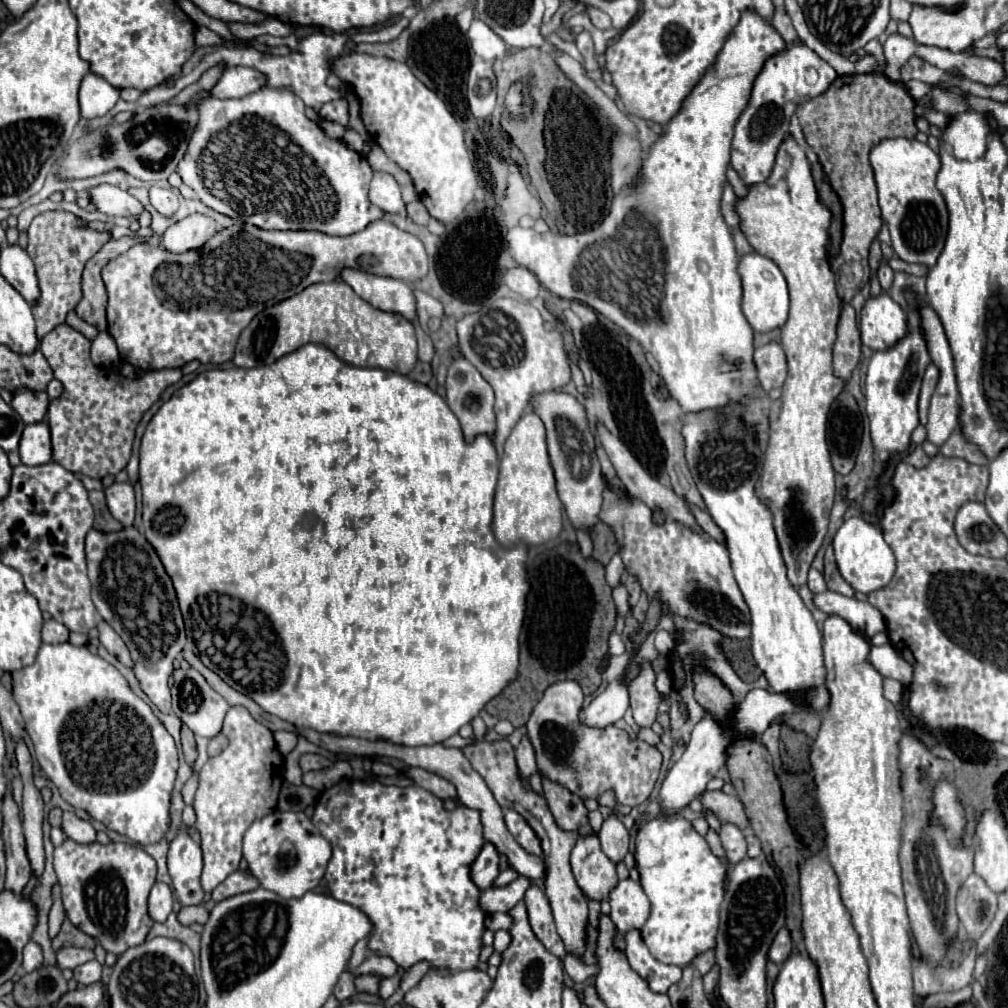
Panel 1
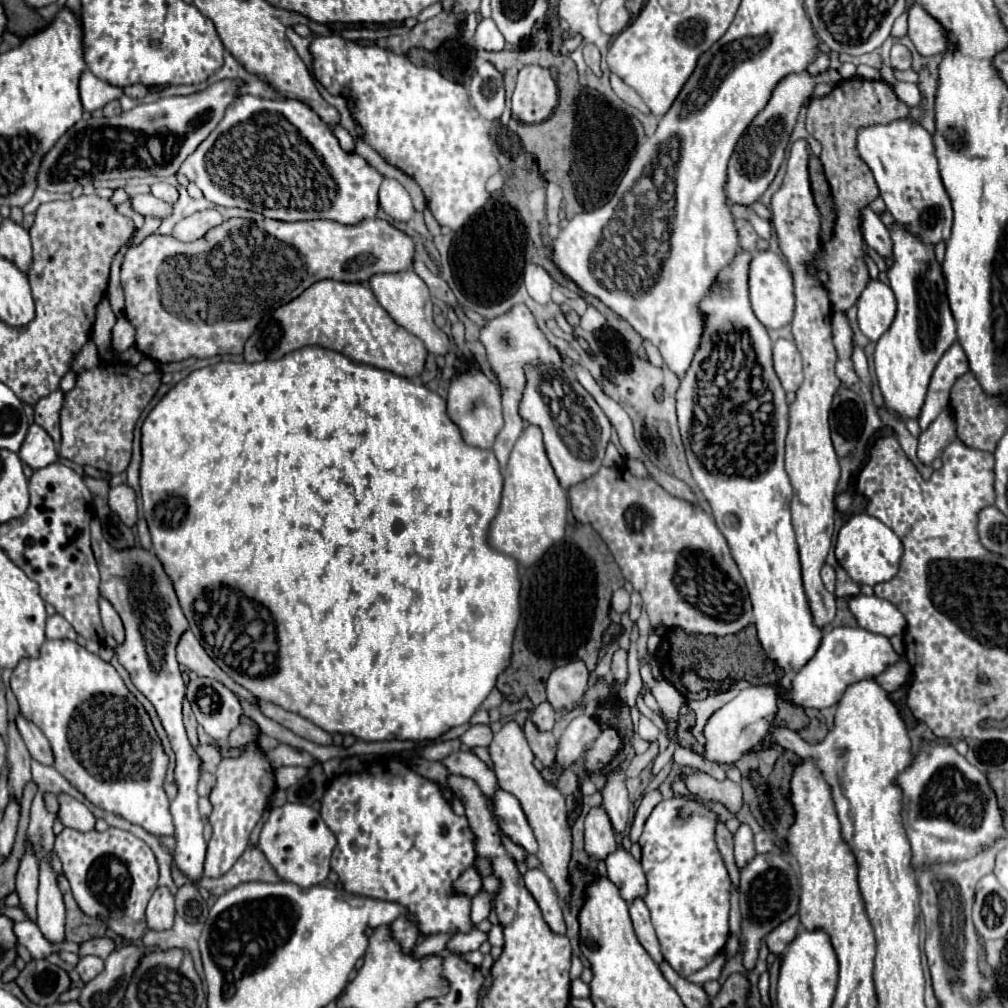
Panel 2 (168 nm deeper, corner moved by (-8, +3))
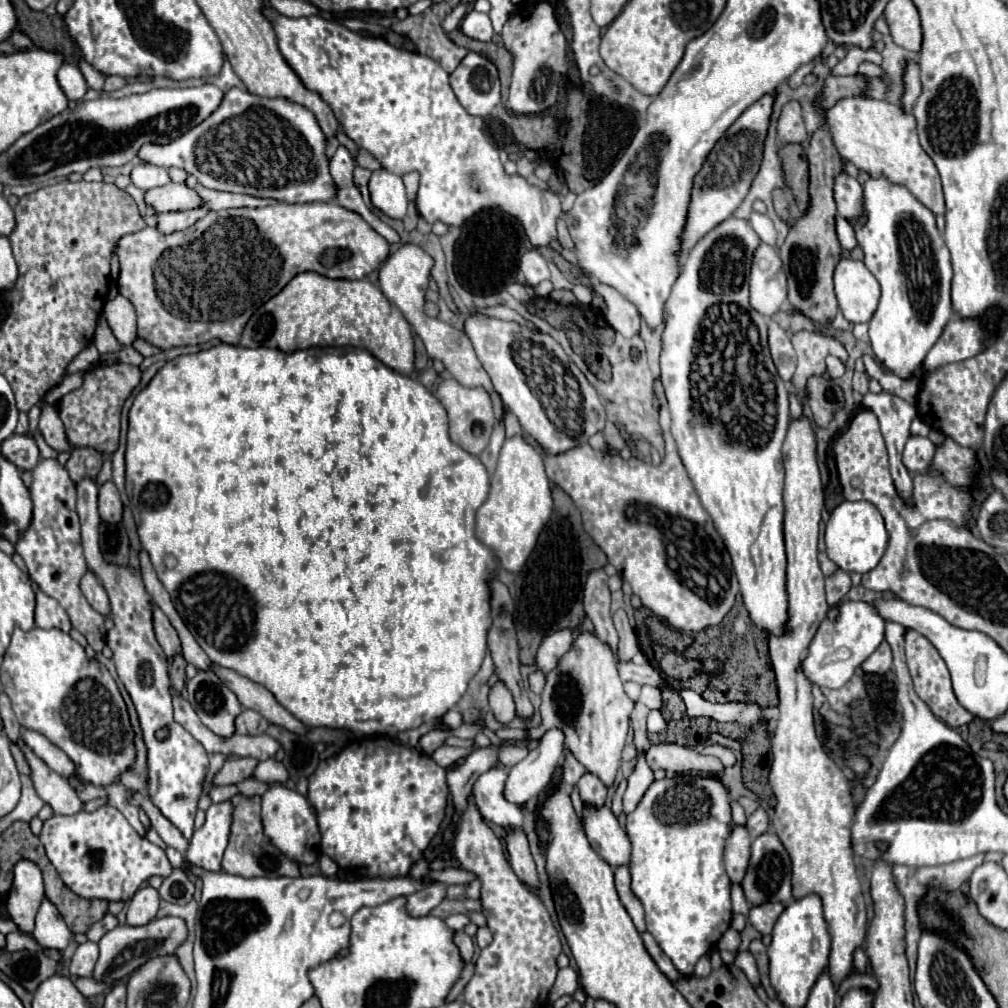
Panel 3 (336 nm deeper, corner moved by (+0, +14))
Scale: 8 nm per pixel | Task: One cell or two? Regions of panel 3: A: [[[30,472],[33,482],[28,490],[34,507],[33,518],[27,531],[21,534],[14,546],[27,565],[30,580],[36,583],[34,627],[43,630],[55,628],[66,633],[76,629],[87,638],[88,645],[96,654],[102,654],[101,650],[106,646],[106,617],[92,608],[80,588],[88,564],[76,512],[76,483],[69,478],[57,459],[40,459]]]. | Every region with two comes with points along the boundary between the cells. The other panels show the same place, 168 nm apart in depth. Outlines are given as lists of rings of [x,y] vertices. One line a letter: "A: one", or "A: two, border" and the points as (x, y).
A: two, border (35, 588), (37, 587), (50, 595), (64, 609), (72, 628)

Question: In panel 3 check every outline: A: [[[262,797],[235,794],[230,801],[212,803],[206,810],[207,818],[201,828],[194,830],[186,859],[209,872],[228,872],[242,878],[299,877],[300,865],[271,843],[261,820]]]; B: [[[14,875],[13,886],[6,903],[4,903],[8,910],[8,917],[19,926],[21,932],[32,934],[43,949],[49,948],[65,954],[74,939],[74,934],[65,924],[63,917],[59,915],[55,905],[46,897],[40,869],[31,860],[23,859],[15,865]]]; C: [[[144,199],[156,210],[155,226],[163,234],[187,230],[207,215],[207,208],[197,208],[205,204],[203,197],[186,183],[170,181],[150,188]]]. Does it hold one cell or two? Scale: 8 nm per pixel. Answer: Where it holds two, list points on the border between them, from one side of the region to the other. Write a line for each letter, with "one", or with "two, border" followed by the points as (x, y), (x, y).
A: two, border (230, 800), (232, 807), (230, 826), (227, 844), (221, 858), (221, 866), (224, 870)
B: two, border (45, 896), (41, 900), (36, 913), (32, 933)
C: two, border (196, 208), (176, 210), (157, 213)

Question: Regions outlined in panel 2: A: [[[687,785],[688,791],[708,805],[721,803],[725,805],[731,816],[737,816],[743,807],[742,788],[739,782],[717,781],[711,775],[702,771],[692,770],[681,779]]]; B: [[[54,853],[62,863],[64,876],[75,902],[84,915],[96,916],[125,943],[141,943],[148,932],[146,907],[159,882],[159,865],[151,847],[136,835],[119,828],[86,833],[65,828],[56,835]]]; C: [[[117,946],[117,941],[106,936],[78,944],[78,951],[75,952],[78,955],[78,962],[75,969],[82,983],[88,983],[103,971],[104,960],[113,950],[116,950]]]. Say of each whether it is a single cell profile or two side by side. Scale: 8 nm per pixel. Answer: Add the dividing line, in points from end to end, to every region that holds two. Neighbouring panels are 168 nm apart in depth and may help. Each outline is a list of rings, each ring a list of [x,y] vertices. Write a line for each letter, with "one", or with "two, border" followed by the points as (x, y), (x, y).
A: one
B: one
C: two, border (78, 958), (90, 954), (104, 959)

